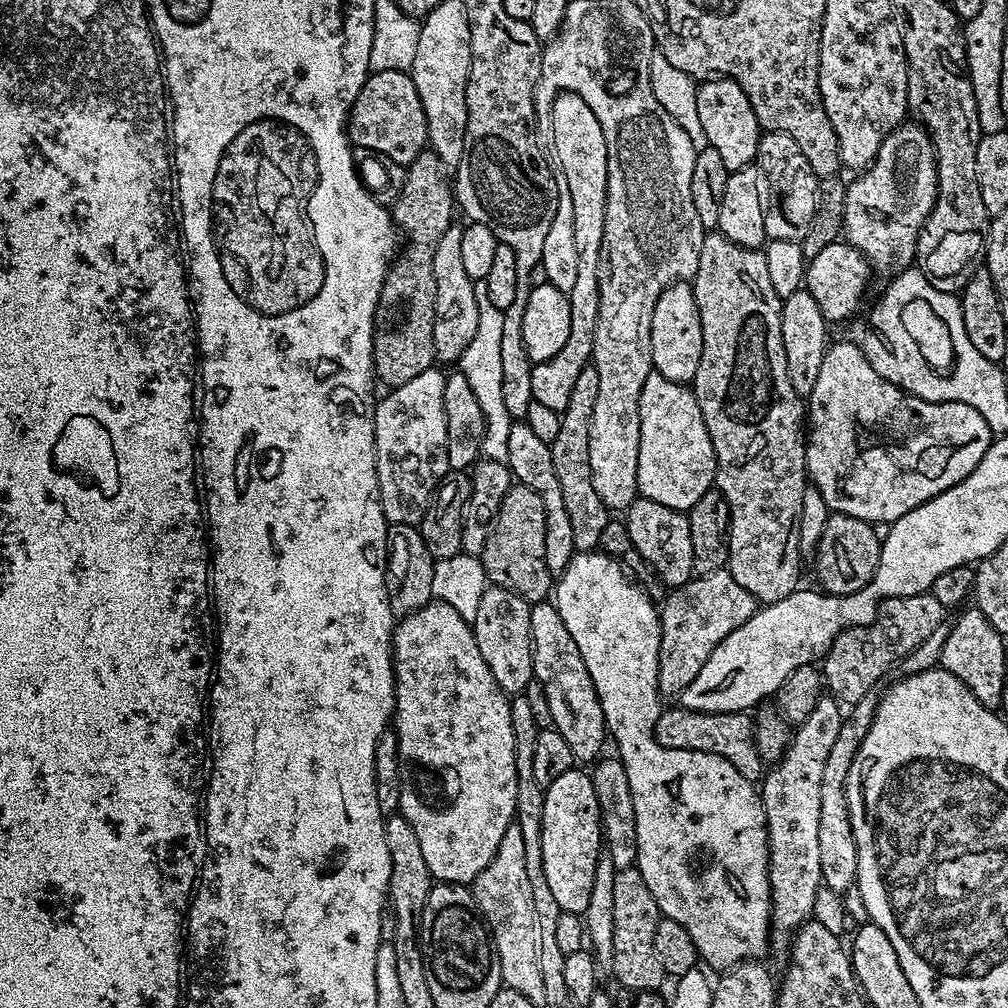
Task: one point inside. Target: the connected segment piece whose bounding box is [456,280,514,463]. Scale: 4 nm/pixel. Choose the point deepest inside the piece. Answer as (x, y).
(481, 363)

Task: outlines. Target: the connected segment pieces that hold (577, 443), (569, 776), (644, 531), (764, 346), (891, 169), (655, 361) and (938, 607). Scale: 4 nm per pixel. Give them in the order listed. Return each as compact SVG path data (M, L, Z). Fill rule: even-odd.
M589 366L574 381L574 390L570 390L570 402L566 410L560 413L558 438L554 438L552 443L552 457L562 486L562 498L566 502L566 514L570 514L570 530L574 530L576 552L591 552L601 547L600 539L604 536L604 527L610 516L609 509L598 498L598 490L594 490L590 464L564 464L568 456L572 456L572 460L584 460L584 452L590 454L588 439L594 418L594 402L598 402L598 370Z
M573 766L566 770L566 774L559 776L555 782L550 782L550 786L544 789L544 805L542 806L542 866L546 870L546 882L550 886L554 898L558 902L561 912L574 912L583 914L586 906L590 906L590 890L594 890L594 870L596 869L596 859L602 847L602 825L600 822L600 793L594 790L594 782L587 771L583 772L583 767Z
M638 498L626 510L626 516L628 516L628 540L632 543L633 550L660 575L662 583L668 584L669 589L674 589L693 579L692 559L695 554L691 546L691 522L685 513L674 510L670 506L662 506L662 502Z
M740 324L736 334L736 348L732 360L732 376L728 376L726 388L722 394L702 394L702 398L694 398L696 405L702 410L702 418L706 424L756 424L756 418L768 418L780 398L776 398L776 386L784 386L786 370L786 354L774 354L774 344L782 342L782 338L772 338L770 324Z
M905 122L884 139L874 162L859 173L853 184L847 185L846 210L844 211L843 235L847 243L867 258L873 273L881 272L891 278L905 268L913 267L916 259L916 243L920 231L936 204L938 174L936 173L936 151L928 136L928 129L916 122Z
M677 282L662 290L652 311L650 350L653 369L662 374L662 378L670 378L670 382L685 386L695 381L698 362L702 358L702 326L691 283Z
M928 592L917 596L903 596L902 598L890 598L881 600L880 607L876 609L876 617L872 624L865 628L846 628L838 634L838 638L830 646L828 653L822 661L822 675L827 691L845 705L857 704L863 696L873 691L872 687L887 674L891 668L895 669L905 656L913 655L938 630L938 626L945 623L946 610L938 598L934 598Z

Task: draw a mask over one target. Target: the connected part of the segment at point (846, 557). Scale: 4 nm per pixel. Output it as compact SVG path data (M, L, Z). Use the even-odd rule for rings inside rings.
M832 512L826 522L826 530L822 530L822 538L818 542L818 550L814 557L816 563L816 576L820 579L819 587L825 593L834 596L845 596L846 594L854 594L858 590L862 590L872 580L874 570L880 561L881 537L876 536L877 529L873 525L867 524L865 520L858 518L850 518L841 512Z

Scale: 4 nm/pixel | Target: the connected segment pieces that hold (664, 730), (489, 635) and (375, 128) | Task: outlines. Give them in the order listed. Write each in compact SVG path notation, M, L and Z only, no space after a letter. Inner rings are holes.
M668 708L655 717L652 736L664 748L690 750L706 756L721 756L733 764L744 780L759 781L766 771L765 761L756 752L752 733L754 720L744 712L699 712L696 708Z
M489 586L484 589L478 602L478 610L471 617L472 633L476 639L482 658L486 658L486 666L490 666L490 674L494 674L494 682L506 694L520 694L531 680L532 670L532 627L530 614L532 609L528 601L505 588Z
M394 70L373 71L352 103L350 124L351 127L364 127L368 131L364 136L364 144L373 153L387 154L392 158L411 157L414 152L412 136L420 141L426 136L422 102L411 75Z

